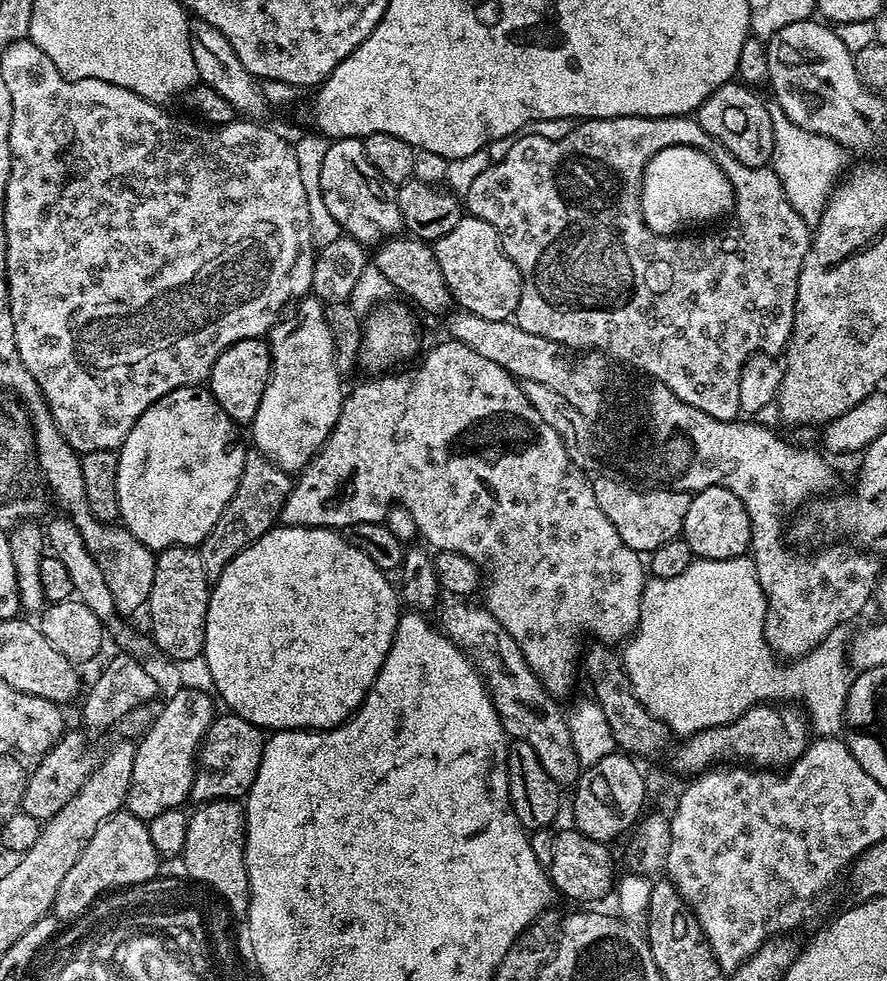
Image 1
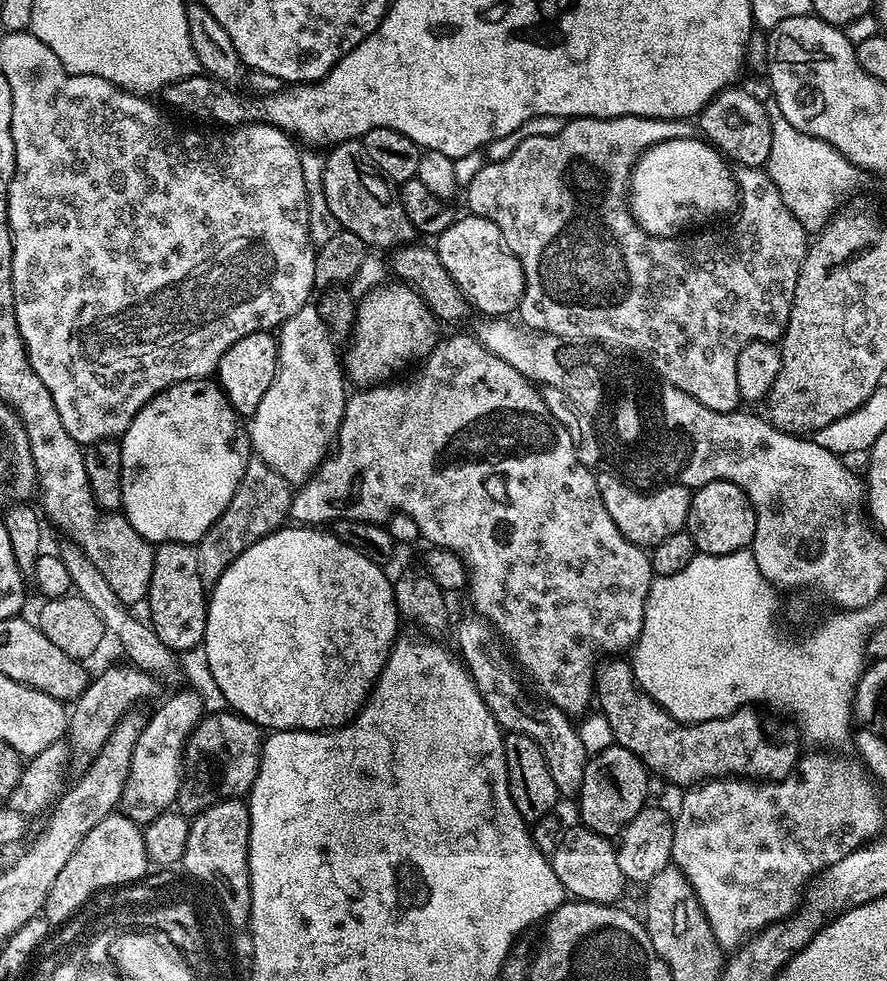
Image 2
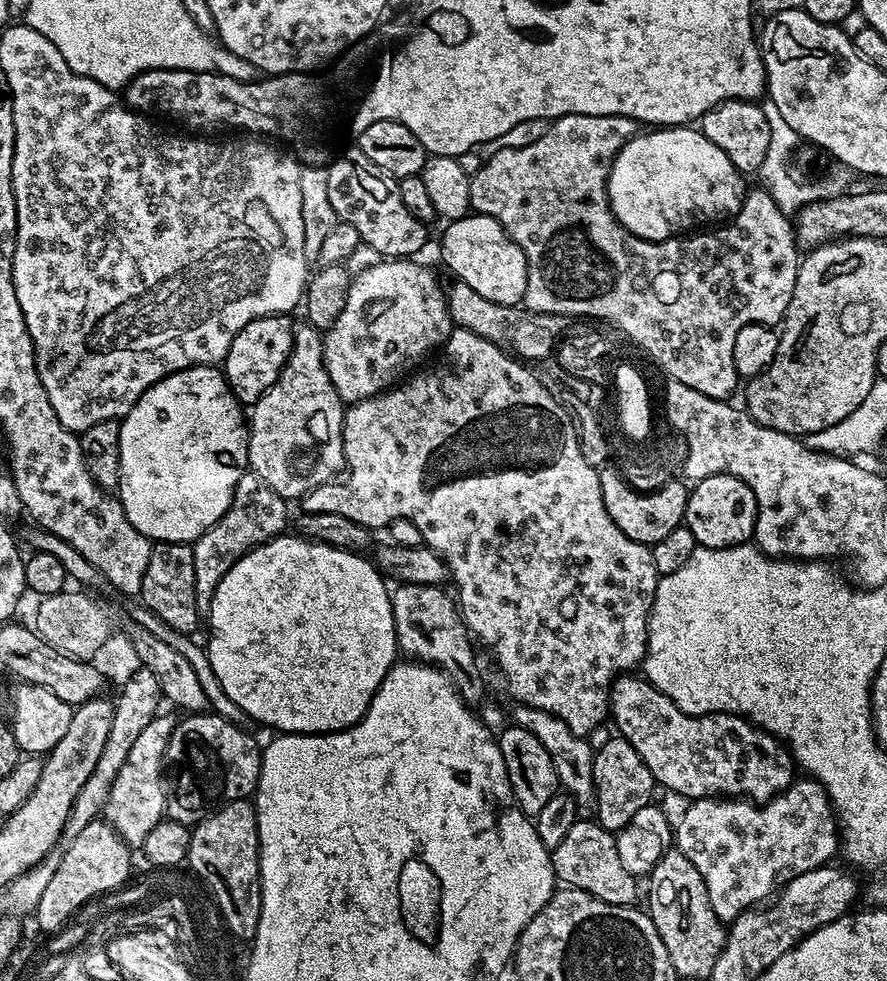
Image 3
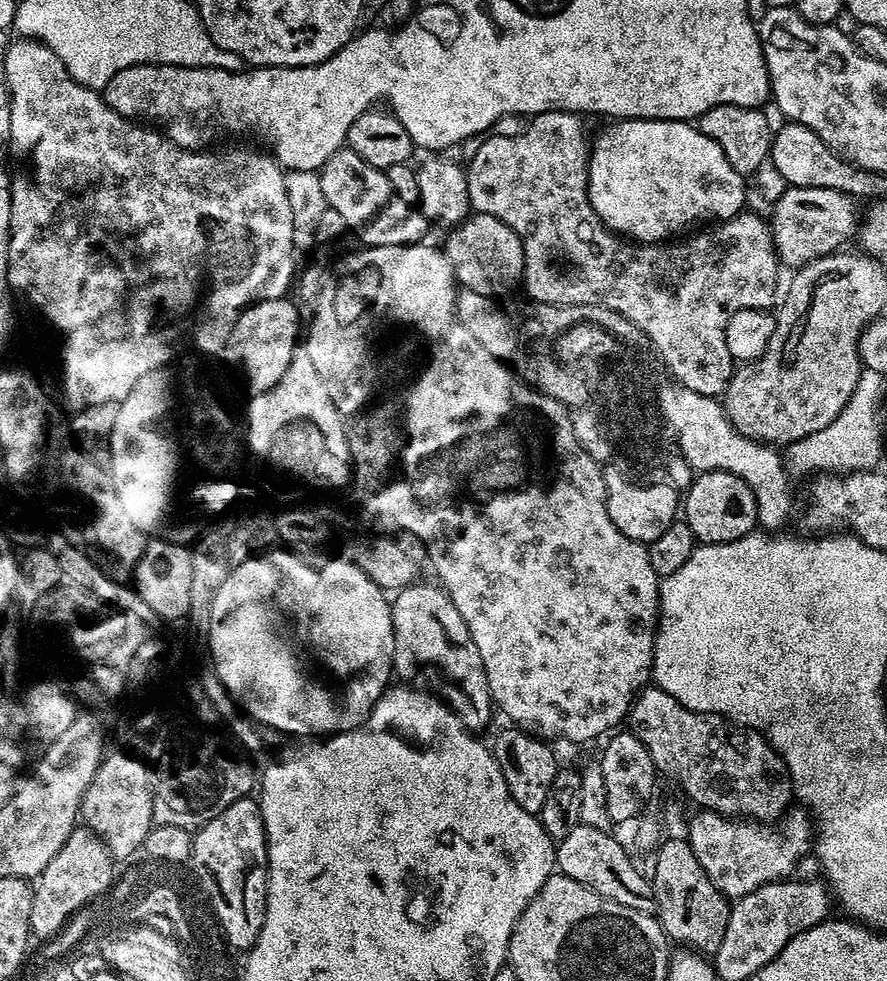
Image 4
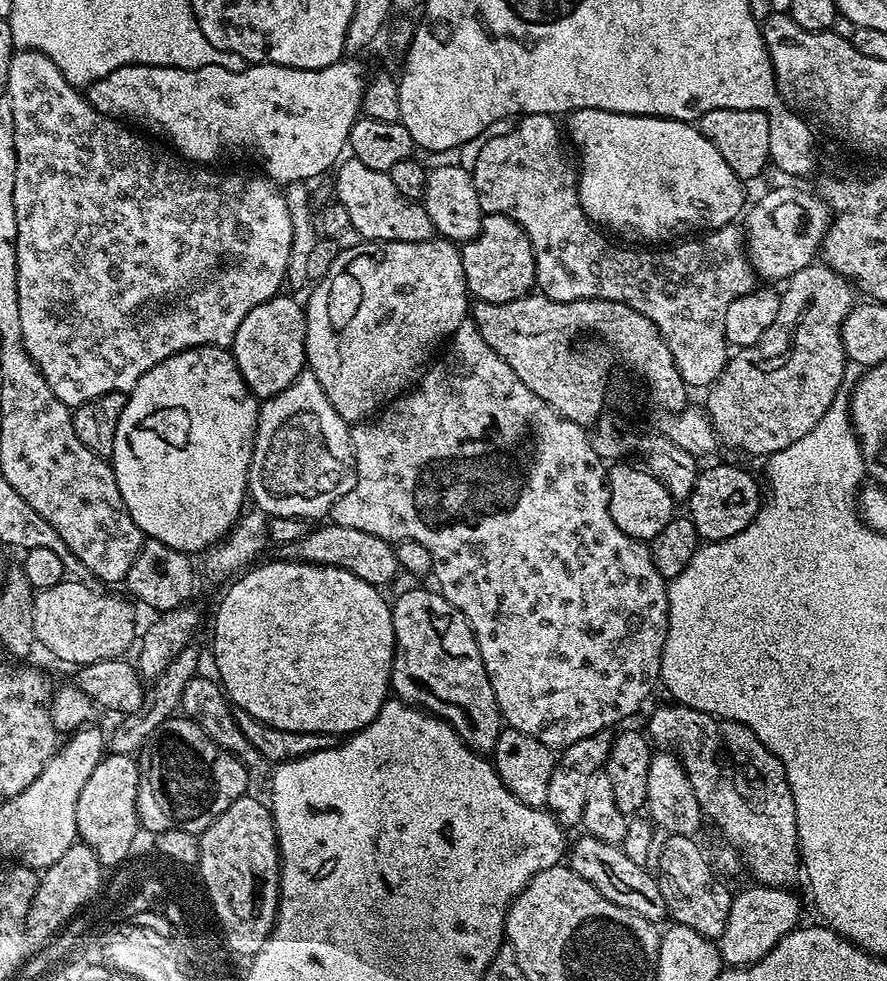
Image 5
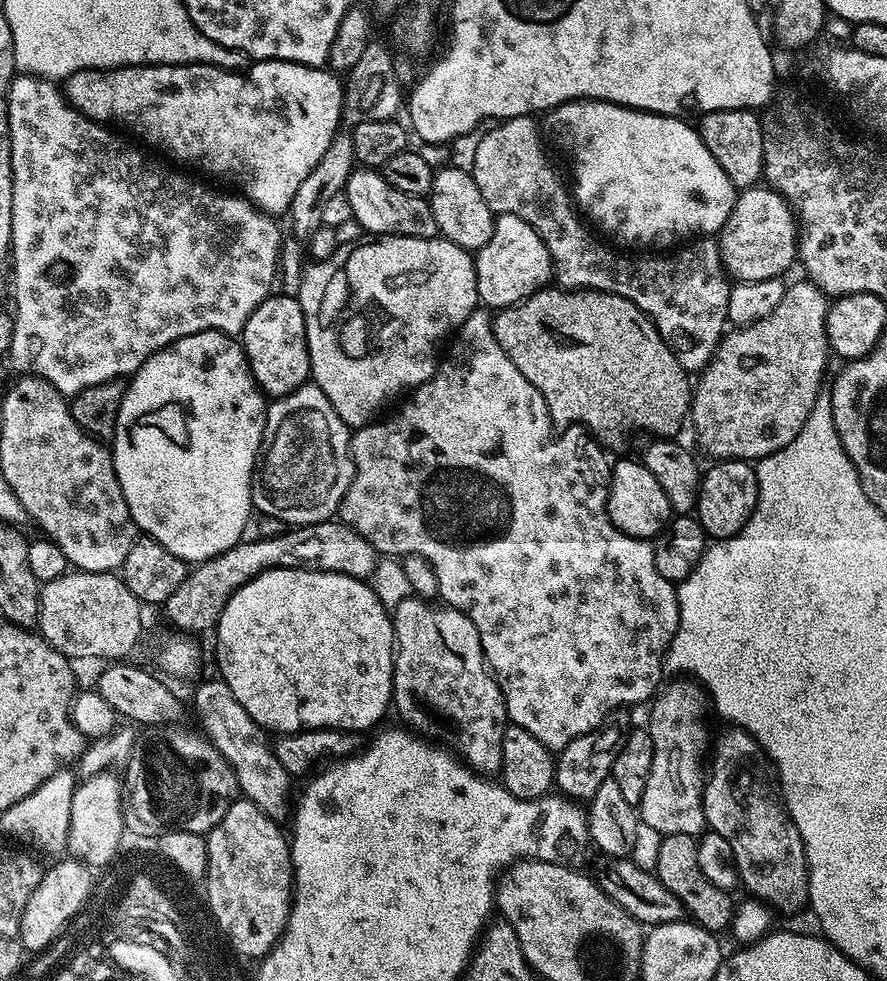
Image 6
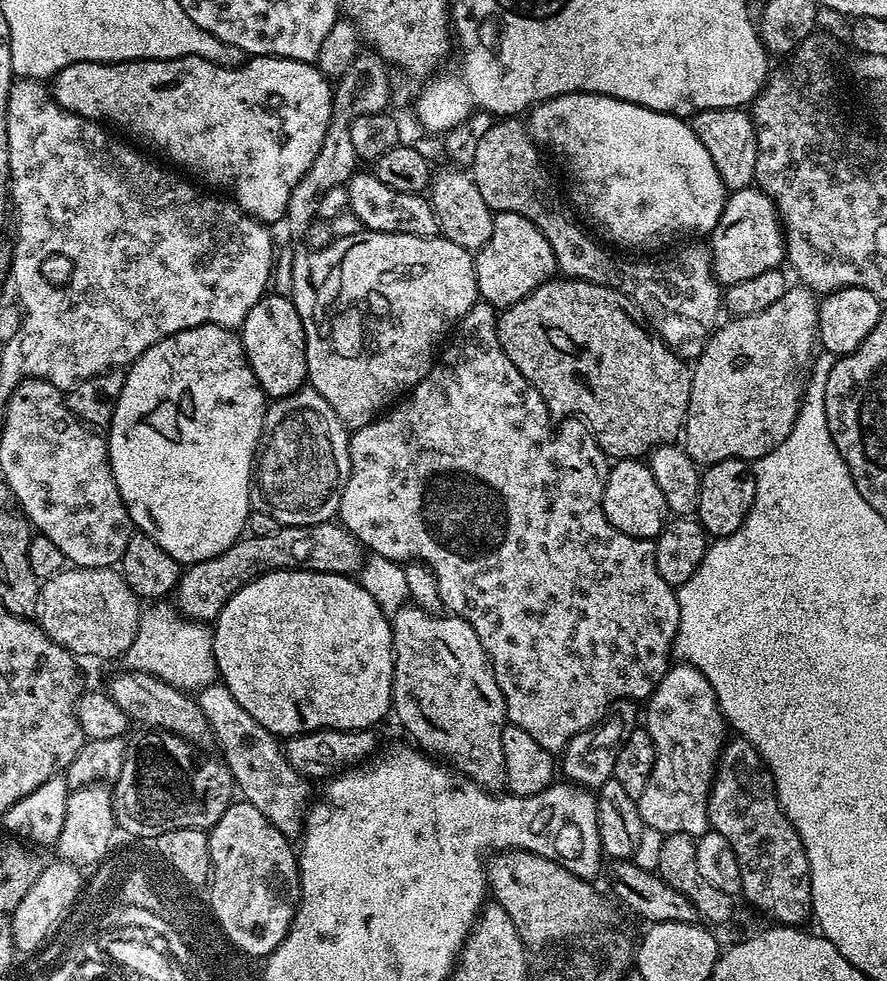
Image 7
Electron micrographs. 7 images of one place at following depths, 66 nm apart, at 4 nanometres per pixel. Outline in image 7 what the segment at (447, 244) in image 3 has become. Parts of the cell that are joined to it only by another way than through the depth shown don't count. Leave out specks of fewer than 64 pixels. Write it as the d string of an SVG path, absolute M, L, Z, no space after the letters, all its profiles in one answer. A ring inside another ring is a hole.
M498 212L492 217L490 242L475 253L476 285L480 291L479 299L491 304L497 310L509 308L526 298L539 284L553 279L557 275L556 255L550 250L550 242L522 214Z

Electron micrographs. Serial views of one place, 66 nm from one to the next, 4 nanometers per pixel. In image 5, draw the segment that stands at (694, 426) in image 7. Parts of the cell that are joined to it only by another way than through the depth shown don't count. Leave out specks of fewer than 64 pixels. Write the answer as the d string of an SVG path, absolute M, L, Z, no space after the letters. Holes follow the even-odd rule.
M813 262L798 270L798 274L789 276L786 287L788 289L780 296L778 318L774 318L770 330L766 330L754 346L733 351L728 357L728 365L706 392L708 421L712 423L717 441L723 447L725 444L761 458L786 450L790 442L798 442L802 434L810 434L830 406L837 403L836 391L844 380L846 357L840 327L854 306L853 285L827 264Z

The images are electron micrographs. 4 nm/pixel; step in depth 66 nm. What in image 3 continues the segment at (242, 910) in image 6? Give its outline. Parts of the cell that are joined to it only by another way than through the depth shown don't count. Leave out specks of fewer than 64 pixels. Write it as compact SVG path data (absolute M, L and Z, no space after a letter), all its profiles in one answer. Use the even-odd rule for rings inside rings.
M232 800L195 825L186 864L215 897L227 931L251 941L260 917L260 843L253 801Z

